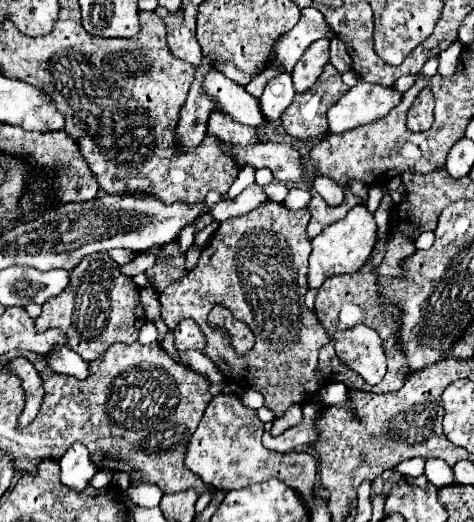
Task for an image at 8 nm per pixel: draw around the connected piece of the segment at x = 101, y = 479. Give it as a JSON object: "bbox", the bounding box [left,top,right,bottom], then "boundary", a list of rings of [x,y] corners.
{"bbox":[90,470,113,489],"boundary":[[[99,470],[90,480],[90,484],[96,489],[104,488],[111,482],[113,474],[113,471]]]}

